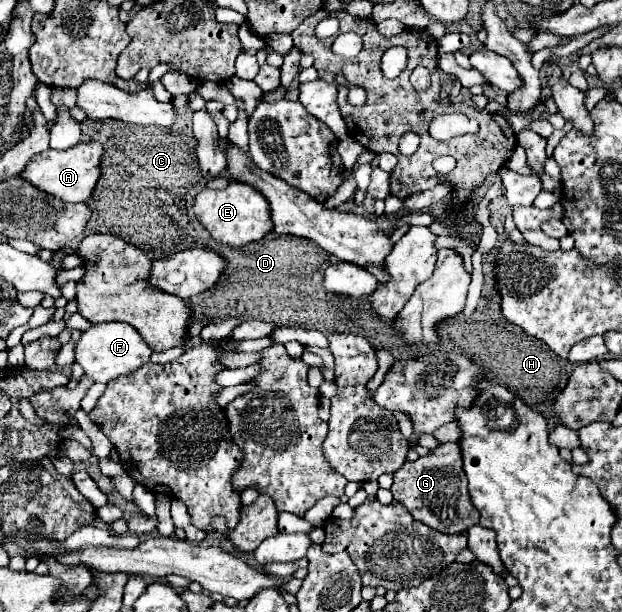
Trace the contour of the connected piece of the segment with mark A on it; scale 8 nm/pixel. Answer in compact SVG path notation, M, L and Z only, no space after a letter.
M97 142L77 144L69 150L45 150L29 160L21 176L25 176L25 180L29 180L29 184L33 184L35 188L41 188L41 192L49 192L51 196L57 196L67 202L85 202L89 200L99 178L101 154L103 146Z

